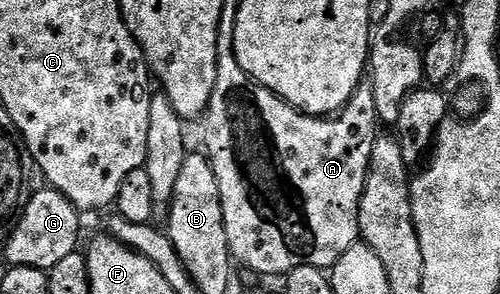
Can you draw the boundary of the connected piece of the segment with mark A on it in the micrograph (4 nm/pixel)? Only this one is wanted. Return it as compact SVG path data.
M224 34L220 38L220 62L216 71L216 86L212 101L208 104L206 119L204 124L204 140L208 143L207 151L210 153L212 169L218 178L220 193L222 194L222 208L224 210L224 221L226 222L226 238L232 247L233 257L240 260L248 268L253 268L256 272L261 272L264 276L280 276L292 273L296 267L304 264L318 267L323 270L331 269L333 264L338 263L342 254L350 250L361 239L360 233L360 203L363 200L364 188L367 186L368 177L366 170L371 166L374 144L378 133L382 128L382 121L376 102L374 100L374 90L370 86L362 86L352 95L350 102L339 114L328 116L309 116L296 108L293 104L288 104L276 92L272 92L264 84L259 84L246 69L236 61L236 54L232 51L232 37Z

